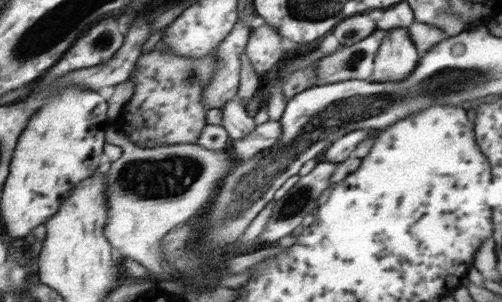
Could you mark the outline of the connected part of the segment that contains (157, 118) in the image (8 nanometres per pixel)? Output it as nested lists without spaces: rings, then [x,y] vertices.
[[[161,41],[157,43],[151,51],[144,53],[138,59],[135,74],[130,78],[134,84],[133,95],[121,114],[118,127],[139,147],[156,148],[161,144],[177,145],[199,142],[203,130],[208,125],[206,124],[206,114],[209,109],[202,90],[206,89],[215,77],[219,63],[218,54],[220,52],[216,49],[202,58],[185,57],[169,49]]]

